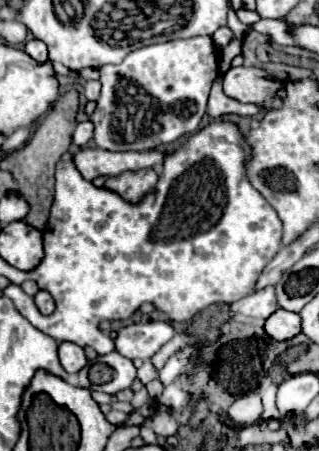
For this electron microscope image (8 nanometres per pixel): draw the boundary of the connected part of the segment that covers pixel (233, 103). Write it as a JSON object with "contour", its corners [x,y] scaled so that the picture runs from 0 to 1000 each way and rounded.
{"contour":[[[680,173],[674,186],[668,186],[668,195],[661,195],[649,253],[655,253],[661,262],[693,262],[693,257],[705,257],[705,253],[799,257],[799,253],[812,253],[812,239],[799,239],[799,231],[749,231],[743,222],[724,222],[718,213],[705,213],[705,208],[699,208],[699,195],[693,195],[693,173]]]}

